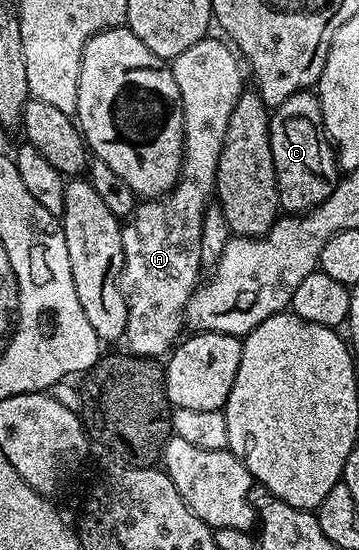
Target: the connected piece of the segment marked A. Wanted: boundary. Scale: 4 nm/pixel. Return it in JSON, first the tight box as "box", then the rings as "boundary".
{"box":[119,37,245,357],"boundary":[[[208,37],[197,41],[197,45],[189,45],[185,53],[170,60],[169,66],[177,81],[183,106],[183,167],[179,171],[179,180],[166,195],[140,202],[131,218],[122,224],[123,272],[119,284],[127,306],[125,343],[131,346],[128,347],[130,354],[140,357],[160,357],[159,355],[163,354],[166,356],[176,346],[180,338],[179,330],[185,327],[187,302],[191,300],[191,295],[201,279],[199,262],[203,212],[209,206],[207,198],[212,198],[215,190],[217,165],[225,133],[229,129],[229,119],[233,117],[233,107],[237,105],[245,90],[245,71],[241,66],[240,56],[222,38],[219,39]]]}

